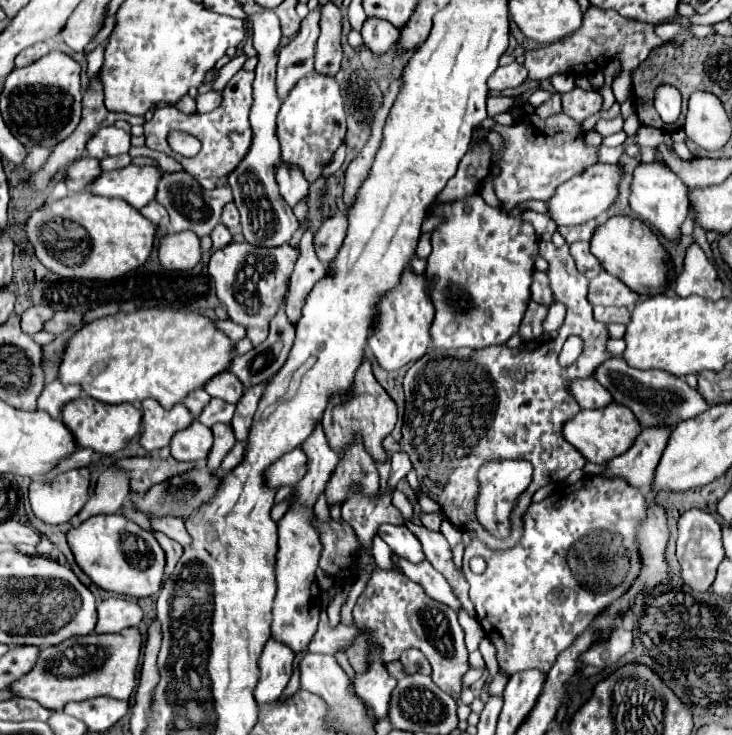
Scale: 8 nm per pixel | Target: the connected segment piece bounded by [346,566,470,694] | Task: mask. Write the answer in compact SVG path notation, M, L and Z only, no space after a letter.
M374 566L366 588L354 606L354 622L364 630L346 650L348 662L356 674L364 674L364 670L368 670L366 658L374 648L380 648L380 660L384 662L398 660L400 654L408 648L418 648L432 666L434 684L448 694L462 692L462 676L470 666L464 644L464 630L458 624L456 612L450 606L432 600L420 584L412 582L402 572Z

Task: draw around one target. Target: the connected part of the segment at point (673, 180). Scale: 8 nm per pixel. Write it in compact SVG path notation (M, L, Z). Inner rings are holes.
M664 162L638 164L634 170L632 186L630 186L630 208L642 222L650 222L658 232L662 232L670 240L680 238L680 226L688 216L688 188L686 184L666 166Z

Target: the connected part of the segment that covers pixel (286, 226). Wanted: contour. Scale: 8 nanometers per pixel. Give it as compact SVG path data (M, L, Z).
M262 12L252 16L252 42L254 50L258 52L258 66L256 66L256 80L254 80L254 106L250 112L250 124L254 130L254 140L250 152L240 162L240 166L228 176L228 184L234 192L234 204L242 216L242 234L250 244L262 246L282 246L288 244L294 232L298 230L298 220L292 208L284 202L278 192L276 184L276 164L280 160L280 144L276 138L276 114L280 110L280 98L276 98L276 50L280 48L282 32L280 20L274 12Z

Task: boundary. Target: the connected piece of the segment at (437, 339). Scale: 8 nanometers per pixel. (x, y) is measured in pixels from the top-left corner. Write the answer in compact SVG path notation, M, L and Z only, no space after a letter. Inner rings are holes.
M474 194L474 196L468 196L464 200L458 200L458 202L450 202L450 204L440 204L436 210L434 210L436 216L444 216L444 222L434 230L432 234L432 254L428 258L428 276L438 276L438 282L432 286L430 290L430 296L432 296L432 302L436 306L436 316L434 316L434 322L432 322L432 328L430 328L430 334L432 334L432 340L434 340L434 346L436 348L486 348L486 346L500 346L500 344L506 344L508 338L512 338L518 328L520 328L520 322L524 318L524 310L530 302L530 284L532 284L532 270L534 270L534 260L532 256L538 252L536 246L538 246L538 238L536 238L536 232L532 228L532 224L528 222L522 222L518 216L508 216L504 210L500 208L494 208L494 206L488 206L480 194Z

